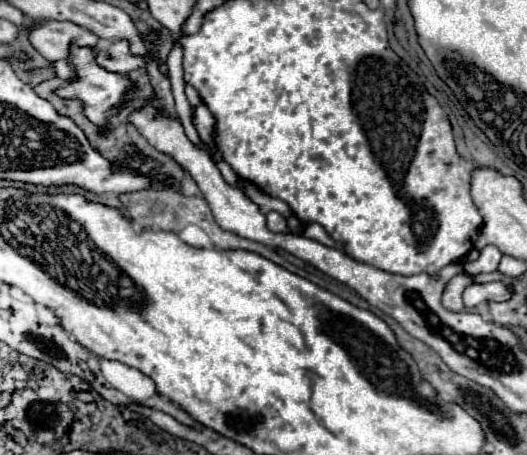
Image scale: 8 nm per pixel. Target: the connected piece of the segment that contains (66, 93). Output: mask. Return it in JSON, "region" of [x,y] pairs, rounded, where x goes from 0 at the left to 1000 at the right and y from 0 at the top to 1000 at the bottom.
{"region":[[[137,103],[137,125],[133,125],[133,138],[144,147],[144,160],[148,160],[148,178],[137,178],[121,191],[114,191],[106,204],[114,213],[125,213],[125,218],[152,218],[159,226],[159,248],[163,257],[186,275],[186,279],[201,279],[205,270],[205,257],[224,248],[224,226],[228,226],[228,213],[250,191],[247,174],[239,165],[220,165],[220,160],[205,160],[190,147],[182,147],[178,138],[178,112],[175,108],[163,108],[163,103]]]}

